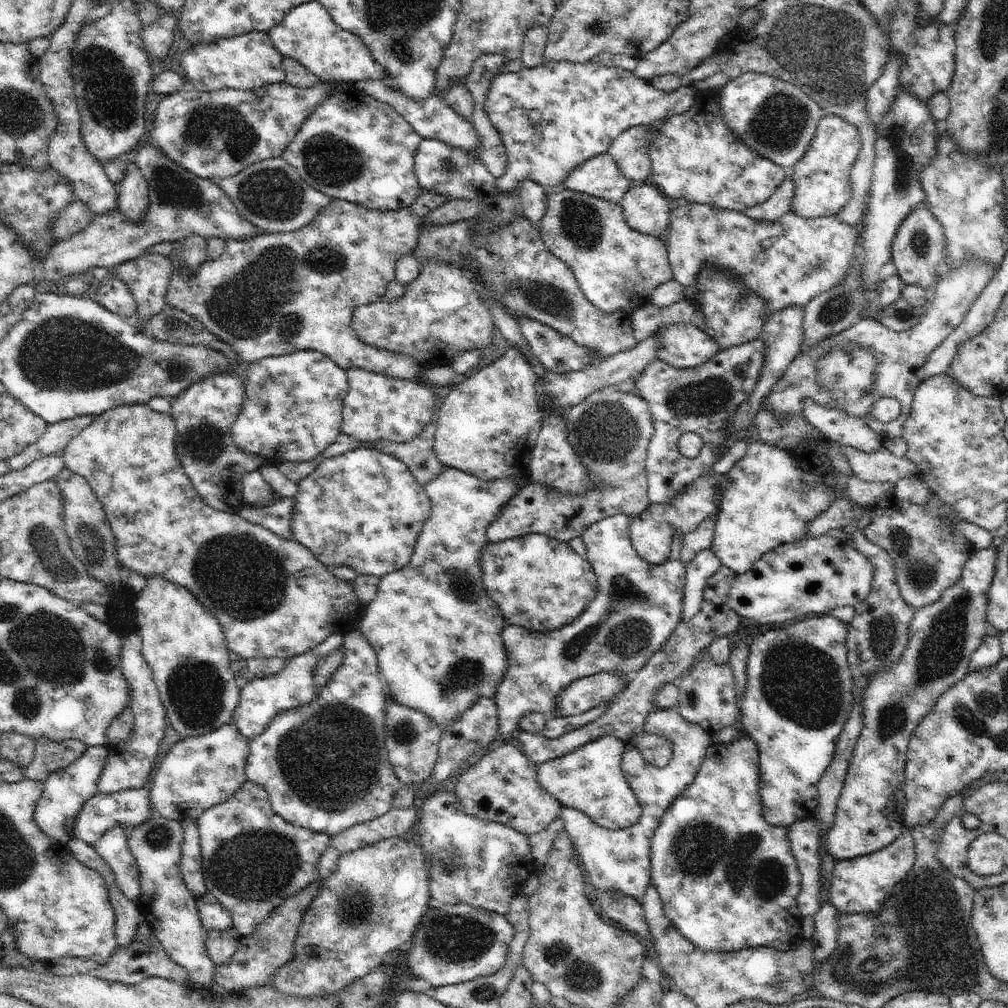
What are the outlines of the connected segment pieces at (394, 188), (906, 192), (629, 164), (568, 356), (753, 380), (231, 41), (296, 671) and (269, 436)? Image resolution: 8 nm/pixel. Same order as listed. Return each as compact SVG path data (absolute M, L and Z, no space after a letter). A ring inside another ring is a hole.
M350 85L348 88L336 89L319 102L301 124L294 140L284 149L281 157L294 166L312 188L333 199L386 212L408 206L423 191L414 172L414 157L422 141L420 133L392 106Z
M898 84L897 99L891 111L876 126L875 155L873 160L873 179L871 196L868 200L867 224L862 228L863 279L870 292L878 291L878 274L885 262L892 260L891 246L900 223L912 209L923 206L925 192L918 174L935 155L939 125L929 112L927 105L904 91Z
M638 125L615 138L606 152L615 158L619 169L635 183L648 181L650 177L651 158L648 138L648 126Z
M524 317L519 320L521 335L546 371L566 374L590 364L587 348L569 336L538 321Z
M756 339L739 347L716 353L707 363L691 369L677 369L658 359L649 362L646 368L634 376L634 395L642 397L649 404L649 411L654 421L653 435L647 450L646 468L648 471L649 499L654 503L669 503L675 494L681 493L700 475L710 473L710 468L721 459L725 450L725 435L729 434L729 421L737 413L740 405L746 403L759 381L763 362L767 353L764 339ZM686 432L695 432L702 438L703 446L696 458L689 459L678 449L678 440Z
M254 31L216 41L207 47L190 47L182 55L181 70L196 91L236 89L252 92L264 85L285 82L285 56L274 46L268 33Z
M331 634L321 645L316 646L310 652L292 657L278 674L269 676L267 679L256 678L241 689L241 697L232 717L232 722L237 726L240 734L248 740L252 740L266 728L275 714L311 703L320 692L320 687L313 684L311 674L315 664L331 652L340 649L344 639L343 634Z
M302 351L291 355L268 357L246 368L245 395L242 412L231 427L233 441L240 450L262 455L267 464L278 467L283 462L302 462L316 458L341 433L343 400L349 391L346 373L330 358L318 351Z

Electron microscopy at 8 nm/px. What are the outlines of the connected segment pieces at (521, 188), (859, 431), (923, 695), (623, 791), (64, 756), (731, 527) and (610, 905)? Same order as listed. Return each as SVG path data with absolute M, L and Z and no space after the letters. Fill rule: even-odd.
M526 179L520 181L515 192L521 200L522 214L538 227L543 214L546 212L547 195L549 190L537 182Z
M807 399L805 415L825 438L841 447L854 447L865 453L878 452L883 447L883 435L874 432L863 420L848 418L845 412L834 410L830 405L818 405Z
M990 545L988 548L975 551L975 553L970 557L970 560L964 565L961 577L959 581L950 588L943 592L943 595L934 604L923 606L916 611L915 617L911 622L909 628L909 644L906 647L905 653L902 655L901 661L897 662L896 665L891 667L888 671L882 671L880 673L875 673L874 677L871 677L869 686L863 694L863 729L858 737L856 746L854 747L854 752L852 758L850 759L850 766L847 770L847 775L840 793L840 798L837 802L837 807L835 810L834 820L831 824L831 829L827 834L827 851L830 855L834 857L836 863L840 861L845 861L851 858L856 858L857 856L868 854L881 848L886 848L891 845L902 833L905 827L905 814L904 807L906 804L905 797L905 764L907 761L907 750L908 743L912 738L915 728L920 724L920 721L925 718L925 716L934 708L936 702L947 688L950 688L954 683L960 682L967 673L969 672L969 662L971 661L972 653L980 646L982 639L986 636L986 614L987 604L989 601L989 586L993 581L993 576L996 572L997 558L998 558L998 546Z
M605 734L564 756L537 765L538 782L560 802L588 815L607 829L625 829L638 822L641 806L621 769L625 744L615 734Z
M39 736L35 740L32 762L23 770L23 776L33 781L44 783L52 772L66 768L85 751L85 748L73 739L58 742Z
M759 441L752 443L744 458L739 460L725 475L727 487L721 498L720 510L715 520L713 541L710 550L724 566L730 567L738 575L749 571L771 550L780 545L804 540L808 524L818 518L839 495L839 490L831 489L825 482L808 469L803 469L794 455L784 449Z
M589 885L588 891L605 918L613 919L628 931L637 933L640 937L647 936L646 940L650 940L644 909L640 901L631 896L617 894L616 891L603 890L602 892Z

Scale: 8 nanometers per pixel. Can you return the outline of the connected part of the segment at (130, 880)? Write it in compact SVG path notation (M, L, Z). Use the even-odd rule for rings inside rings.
M118 826L105 833L94 848L112 867L117 885L124 896L136 904L140 890L139 870L128 848L128 834L129 832L124 832L124 829Z

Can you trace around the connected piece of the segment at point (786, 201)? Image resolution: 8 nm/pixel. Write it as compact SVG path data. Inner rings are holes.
M789 171L782 184L766 202L750 207L743 213L758 222L774 222L778 220L783 214L790 211L792 197L794 196L794 187L795 184L791 178L791 171Z

